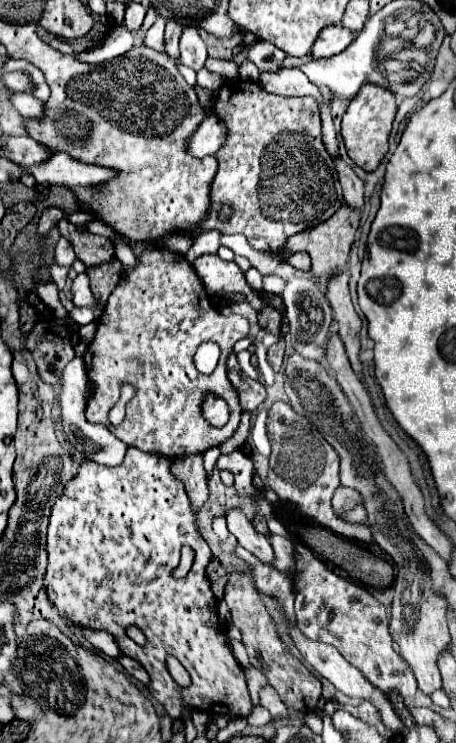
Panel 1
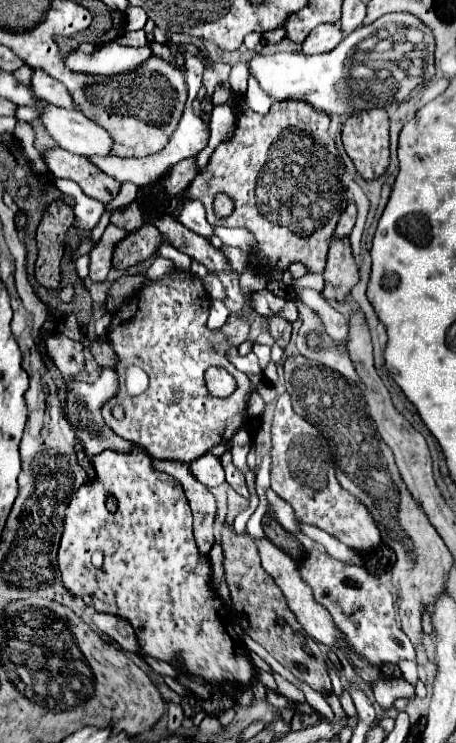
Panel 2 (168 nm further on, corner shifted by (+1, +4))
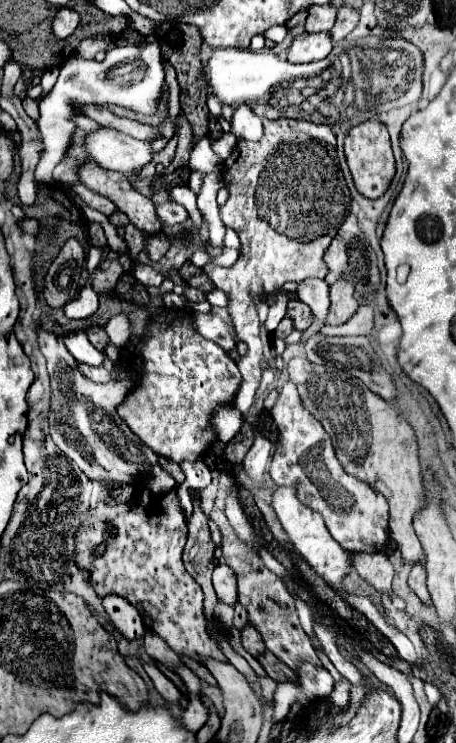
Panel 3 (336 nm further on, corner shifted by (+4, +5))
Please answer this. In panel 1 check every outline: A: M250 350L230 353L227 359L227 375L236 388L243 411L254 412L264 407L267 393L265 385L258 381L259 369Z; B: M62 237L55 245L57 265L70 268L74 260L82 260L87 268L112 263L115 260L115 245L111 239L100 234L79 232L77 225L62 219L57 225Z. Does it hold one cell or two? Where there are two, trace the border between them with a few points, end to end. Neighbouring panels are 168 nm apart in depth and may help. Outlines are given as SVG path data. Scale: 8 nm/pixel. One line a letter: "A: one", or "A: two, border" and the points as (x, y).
A: two, border (237, 354), (236, 357), (240, 368), (252, 379), (257, 380)
B: two, border (62, 236), (72, 243), (77, 259)

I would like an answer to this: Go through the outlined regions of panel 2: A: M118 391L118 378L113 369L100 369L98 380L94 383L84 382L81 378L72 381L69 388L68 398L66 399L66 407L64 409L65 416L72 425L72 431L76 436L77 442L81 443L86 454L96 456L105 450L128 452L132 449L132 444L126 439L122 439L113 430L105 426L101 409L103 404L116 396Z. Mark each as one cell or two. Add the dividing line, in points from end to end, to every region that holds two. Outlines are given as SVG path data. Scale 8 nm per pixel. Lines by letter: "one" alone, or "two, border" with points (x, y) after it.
A: one

